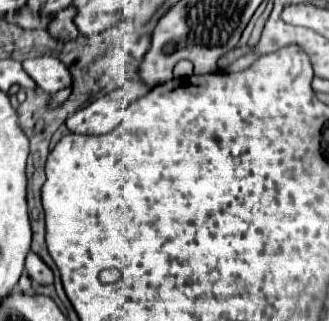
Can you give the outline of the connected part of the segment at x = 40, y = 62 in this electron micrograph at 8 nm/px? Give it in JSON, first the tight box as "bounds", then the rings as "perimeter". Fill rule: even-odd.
{"bounds":[23,57,73,93],"perimeter":[[[33,57],[23,61],[23,69],[29,73],[29,77],[45,91],[45,93],[57,93],[59,89],[73,83],[71,73],[57,57]]]}

